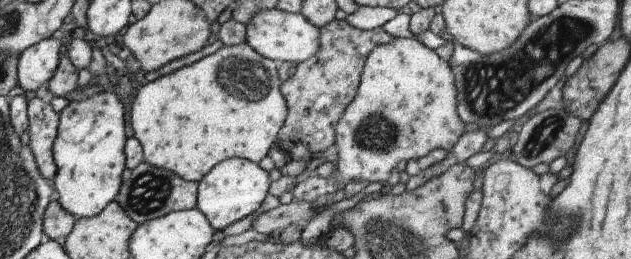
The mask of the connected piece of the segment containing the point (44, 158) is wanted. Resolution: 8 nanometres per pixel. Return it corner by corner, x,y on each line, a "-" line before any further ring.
34,97
26,102
26,115
28,118
28,146
34,158
36,169
45,180
51,180
56,171
56,166
52,161
51,147
56,137
58,113
55,113
49,103
43,102
41,99

